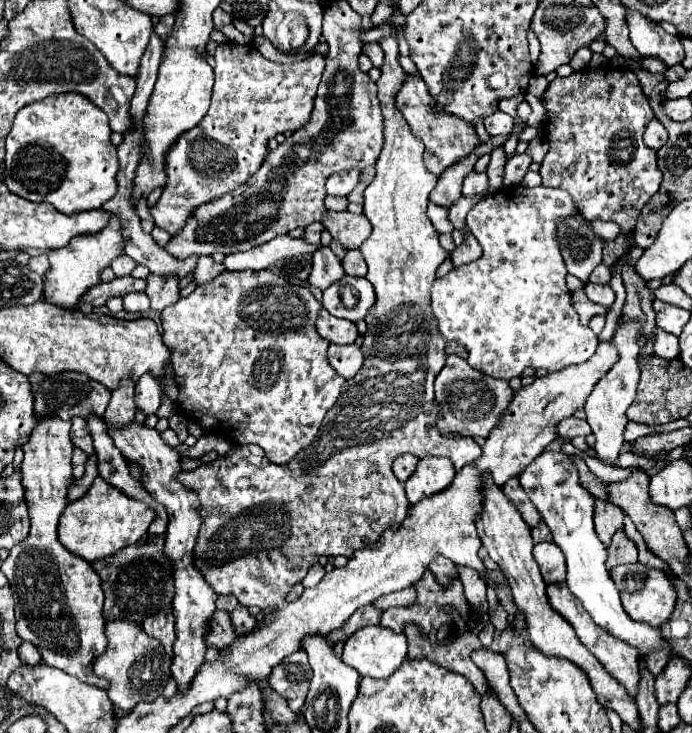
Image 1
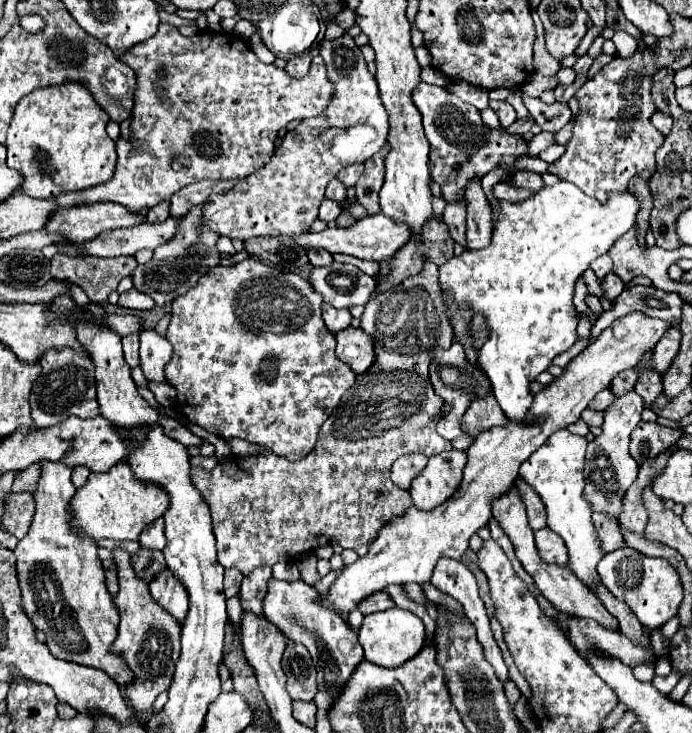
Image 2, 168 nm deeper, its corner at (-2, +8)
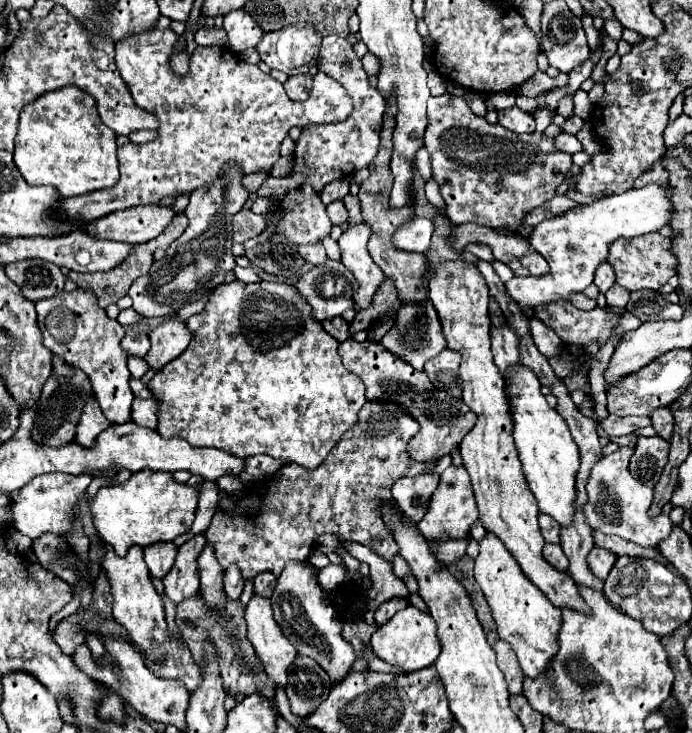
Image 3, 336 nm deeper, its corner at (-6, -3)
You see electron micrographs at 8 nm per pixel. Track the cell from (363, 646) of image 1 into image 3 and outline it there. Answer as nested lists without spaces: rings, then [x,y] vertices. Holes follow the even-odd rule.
[[[408,605],[372,635],[372,649],[376,657],[402,671],[418,671],[430,667],[440,655],[436,621],[432,621],[432,615],[428,615],[428,611],[420,611],[418,607]]]

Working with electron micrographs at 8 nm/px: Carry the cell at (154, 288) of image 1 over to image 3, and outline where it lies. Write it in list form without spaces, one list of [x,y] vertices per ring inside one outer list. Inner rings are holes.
[[[230,161],[224,163],[222,175],[216,181],[192,191],[190,203],[184,211],[190,221],[188,229],[166,249],[166,257],[154,261],[150,271],[138,277],[128,291],[136,313],[154,319],[176,315],[178,309],[198,301],[206,291],[220,285],[224,281],[224,273],[236,267],[232,255],[232,217],[250,197],[248,189],[242,185],[242,177],[242,167]],[[192,253],[196,253],[196,261]]]

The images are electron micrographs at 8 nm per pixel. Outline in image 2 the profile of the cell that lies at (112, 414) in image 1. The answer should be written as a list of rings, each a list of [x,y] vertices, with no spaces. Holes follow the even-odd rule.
[[[138,334],[124,336],[122,346],[124,346],[124,358],[126,358],[128,366],[136,368],[138,366]]]

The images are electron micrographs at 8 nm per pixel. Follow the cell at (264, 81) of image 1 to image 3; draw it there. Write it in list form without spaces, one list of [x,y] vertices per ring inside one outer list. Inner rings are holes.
[[[156,29],[146,31],[140,35],[132,35],[116,43],[116,65],[118,71],[128,85],[134,101],[138,107],[152,111],[160,121],[158,139],[146,145],[126,143],[118,149],[120,161],[120,181],[116,187],[108,187],[108,191],[90,191],[88,195],[76,195],[76,199],[64,199],[58,207],[62,217],[68,217],[70,223],[78,221],[94,221],[108,213],[136,207],[136,205],[150,205],[160,203],[160,199],[168,195],[190,193],[204,183],[212,183],[220,175],[220,167],[226,161],[236,161],[244,167],[244,173],[256,173],[260,169],[270,171],[272,165],[280,157],[280,143],[288,135],[288,129],[294,125],[310,125],[310,123],[338,123],[344,121],[352,113],[352,99],[344,91],[340,83],[324,73],[316,73],[312,93],[306,101],[298,103],[288,99],[282,83],[272,79],[270,75],[262,73],[256,65],[250,65],[238,55],[234,55],[226,47],[196,47],[190,57],[190,73],[186,77],[178,77],[170,69],[170,53],[176,43],[178,35],[172,29]]]

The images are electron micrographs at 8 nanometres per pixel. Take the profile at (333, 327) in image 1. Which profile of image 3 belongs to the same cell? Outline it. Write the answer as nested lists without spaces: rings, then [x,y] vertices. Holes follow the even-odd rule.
[[[336,317],[336,319],[326,319],[324,323],[324,329],[338,341],[346,341],[350,335],[348,335],[348,321],[344,317]]]

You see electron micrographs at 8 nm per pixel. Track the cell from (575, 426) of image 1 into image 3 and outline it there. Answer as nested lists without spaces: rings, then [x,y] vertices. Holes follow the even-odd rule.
[[[610,415],[606,421],[600,423],[604,427],[604,431],[612,437],[620,437],[620,435],[628,435],[634,433],[640,427],[651,426],[651,419],[644,417],[618,417],[618,415]]]

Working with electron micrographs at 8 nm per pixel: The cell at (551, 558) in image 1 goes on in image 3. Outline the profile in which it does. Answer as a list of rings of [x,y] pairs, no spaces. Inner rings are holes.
[[[546,543],[544,549],[542,549],[542,555],[544,555],[544,559],[546,559],[552,567],[556,567],[558,571],[566,571],[566,569],[568,569],[568,557],[564,555],[564,551],[562,551],[560,545]]]

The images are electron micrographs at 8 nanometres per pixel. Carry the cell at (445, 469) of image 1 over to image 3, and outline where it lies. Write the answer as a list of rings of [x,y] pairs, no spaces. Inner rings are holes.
[[[450,465],[442,475],[440,475],[440,483],[432,495],[432,503],[424,515],[424,519],[418,523],[420,533],[428,539],[428,541],[448,541],[448,539],[466,539],[470,533],[470,527],[476,523],[478,519],[478,507],[476,507],[476,499],[472,495],[472,483],[468,483],[468,473],[464,471],[464,467],[454,467]]]

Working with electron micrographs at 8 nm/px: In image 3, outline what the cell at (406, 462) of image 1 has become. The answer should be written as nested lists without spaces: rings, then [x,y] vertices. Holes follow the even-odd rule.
[[[438,475],[402,477],[394,483],[392,497],[410,521],[420,523],[428,509],[428,503],[430,503],[430,497],[432,497],[436,485],[438,485]]]

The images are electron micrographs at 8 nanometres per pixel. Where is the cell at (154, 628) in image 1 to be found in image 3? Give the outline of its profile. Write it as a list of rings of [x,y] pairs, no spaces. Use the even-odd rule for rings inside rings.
[[[204,533],[192,537],[190,541],[186,541],[180,549],[178,549],[178,557],[176,563],[172,567],[172,571],[164,577],[164,587],[166,587],[166,595],[174,601],[180,603],[186,597],[192,597],[198,593],[200,589],[200,577],[198,577],[198,565],[196,559],[202,553],[206,543]]]

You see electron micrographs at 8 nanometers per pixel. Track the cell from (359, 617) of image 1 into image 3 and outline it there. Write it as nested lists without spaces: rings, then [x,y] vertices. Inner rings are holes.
[[[396,597],[396,599],[390,599],[390,601],[382,603],[382,605],[376,609],[376,615],[374,615],[376,623],[378,623],[378,625],[384,625],[386,621],[392,619],[392,615],[394,615],[396,611],[404,609],[406,605],[408,605],[408,599],[404,599],[404,597]]]

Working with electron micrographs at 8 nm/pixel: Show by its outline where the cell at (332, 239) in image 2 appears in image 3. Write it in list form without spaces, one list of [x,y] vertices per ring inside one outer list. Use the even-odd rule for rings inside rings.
[[[416,217],[412,223],[406,223],[404,227],[400,227],[400,231],[396,231],[394,243],[404,251],[424,253],[428,249],[432,231],[434,231],[434,225],[428,217]]]

